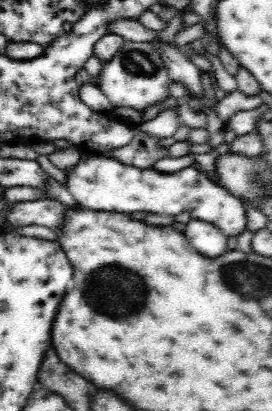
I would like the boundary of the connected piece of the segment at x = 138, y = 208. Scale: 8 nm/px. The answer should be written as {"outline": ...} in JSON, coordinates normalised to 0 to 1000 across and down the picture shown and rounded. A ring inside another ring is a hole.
{"outline":[[[313,375],[298,389],[232,414],[239,423],[239,457],[283,487],[290,501],[313,501],[349,516],[438,516],[438,521],[489,521],[489,516],[540,516],[540,521],[629,521],[651,526],[665,516],[695,516],[710,535],[746,535],[835,574],[871,574],[901,555],[901,516],[908,501],[849,477],[820,453],[798,443],[783,448],[710,404],[680,409],[643,423],[585,423],[563,409],[518,414],[496,404],[467,404],[415,380],[386,375]]]}

